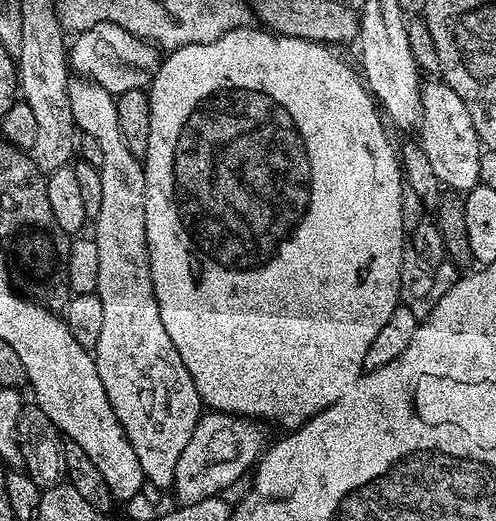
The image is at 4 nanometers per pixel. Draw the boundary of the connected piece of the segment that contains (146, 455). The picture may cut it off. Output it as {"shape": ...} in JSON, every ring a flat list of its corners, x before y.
{"shape":[[87,80,69,81,68,92,75,129,81,135,98,140,102,147,102,164,98,167,102,176,102,208,98,208,98,216,94,220,94,241,98,248,95,293,102,300,102,336,98,336,94,351,98,376,102,380,102,388,106,388,110,408,114,408,114,416,118,416,118,424,122,424,128,442,138,456,138,464,142,464,145,483,149,487,157,486,160,490,171,491,176,480,178,456,182,456,182,448,190,444,190,436,202,413,202,403,186,364,182,364,182,356,178,356,178,348,174,348,174,340,170,340,166,327,162,325,162,312,158,312,158,300,154,296,146,244,144,164,134,156,134,152,130,152,130,148,126,148,126,140,122,140,113,94,106,92,106,88,96,82]]}

